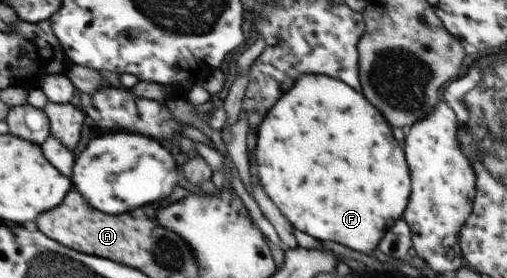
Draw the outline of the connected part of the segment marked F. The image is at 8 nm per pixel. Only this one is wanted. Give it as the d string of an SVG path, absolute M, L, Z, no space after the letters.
M302 75L302 77L298 77L294 87L276 101L276 105L270 109L266 121L258 127L256 161L258 161L258 175L260 175L260 183L262 183L264 191L270 195L270 199L278 205L278 209L286 215L286 219L298 231L304 231L304 233L320 239L320 241L336 241L336 243L348 245L348 247L372 257L375 257L374 249L376 249L378 241L382 239L382 235L386 233L386 229L390 229L394 225L394 221L402 217L402 211L406 209L408 195L410 195L410 171L408 171L408 165L404 159L404 149L394 139L390 125L386 129L386 119L356 89L352 89L346 83L336 81L332 77L324 77L324 75Z

